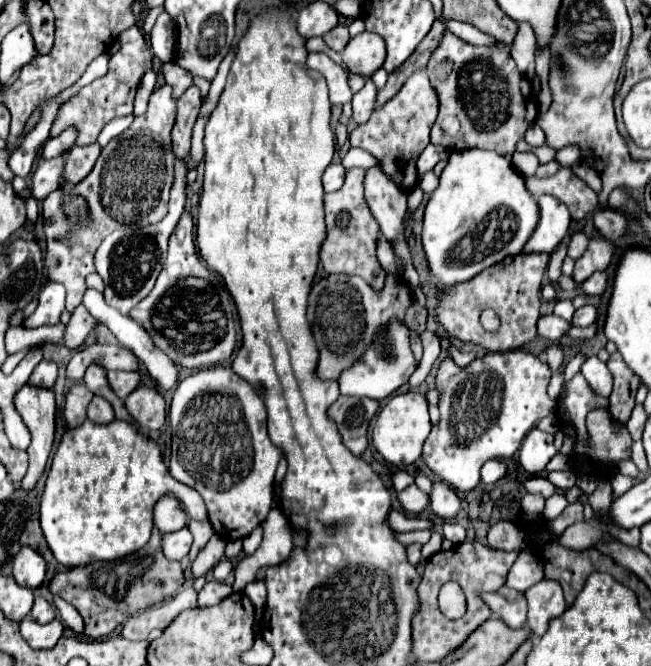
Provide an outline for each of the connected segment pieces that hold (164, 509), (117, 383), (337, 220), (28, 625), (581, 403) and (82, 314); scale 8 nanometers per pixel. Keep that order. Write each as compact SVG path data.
M161 497L153 509L153 523L161 533L179 531L187 525L187 513L175 497Z
M111 371L107 373L107 381L111 391L119 397L119 399L127 399L127 395L131 391L135 391L139 387L139 373L127 373L127 371Z
M349 169L345 177L345 185L325 195L325 225L327 237L321 245L321 263L327 273L345 273L363 277L377 293L383 291L385 271L375 257L375 241L379 235L379 225L371 217L367 203L363 199L363 173L365 169Z
M25 617L21 623L21 635L29 643L31 649L49 649L53 647L59 637L63 635L63 623L59 619L53 619L51 623L35 623L29 617Z
M575 373L571 381L565 385L565 395L561 399L561 405L565 407L571 423L581 425L585 423L585 415L593 409L607 409L609 399L597 395L589 383L583 379L583 373Z
M83 304L79 305L79 307L73 311L71 321L67 323L65 345L67 345L69 349L73 349L73 351L79 349L79 347L85 343L87 335L89 335L95 327L99 327L99 325L103 325L103 323L99 323L99 319L95 319L93 315L89 315Z

